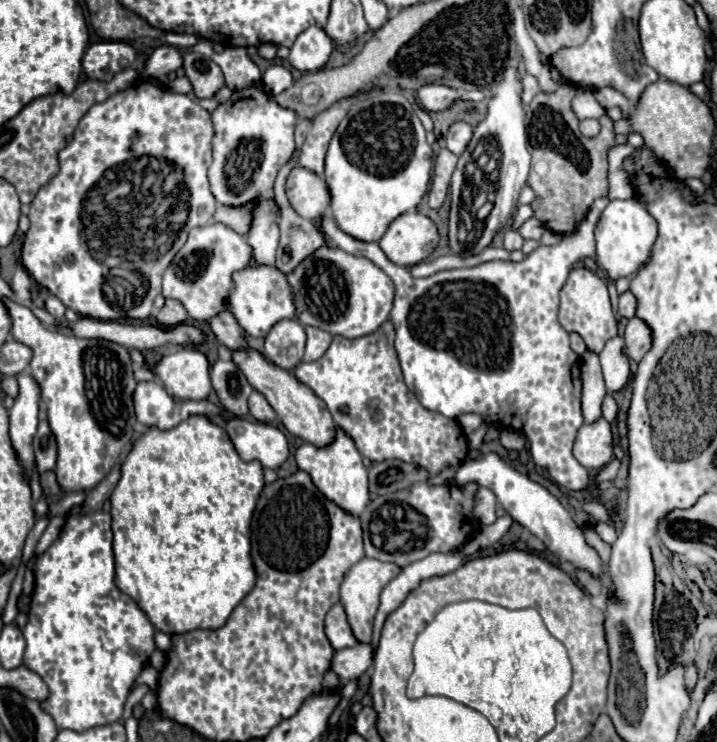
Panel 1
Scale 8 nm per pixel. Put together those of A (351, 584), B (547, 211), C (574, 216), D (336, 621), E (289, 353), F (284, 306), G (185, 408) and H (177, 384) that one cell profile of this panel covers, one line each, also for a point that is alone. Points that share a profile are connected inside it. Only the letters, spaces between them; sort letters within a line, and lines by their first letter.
A
B C
D
E
F
G
H

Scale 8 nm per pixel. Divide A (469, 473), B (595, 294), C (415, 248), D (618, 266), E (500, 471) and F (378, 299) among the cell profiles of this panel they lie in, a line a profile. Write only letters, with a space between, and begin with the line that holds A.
A E
B
C
D
F

